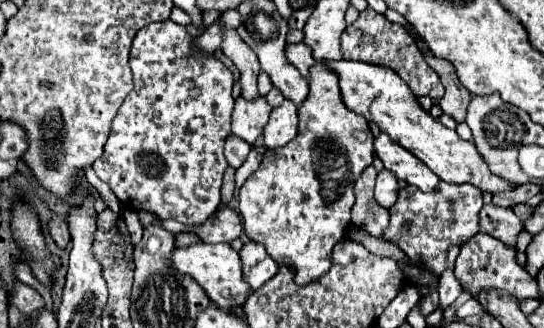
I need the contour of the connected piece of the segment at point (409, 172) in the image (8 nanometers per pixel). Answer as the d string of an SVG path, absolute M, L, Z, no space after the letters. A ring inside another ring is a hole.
M381 133L375 139L375 153L383 161L383 165L393 171L399 179L407 181L409 185L419 187L421 191L435 191L439 185L439 177L413 153L403 149L401 145L393 143L387 133Z

